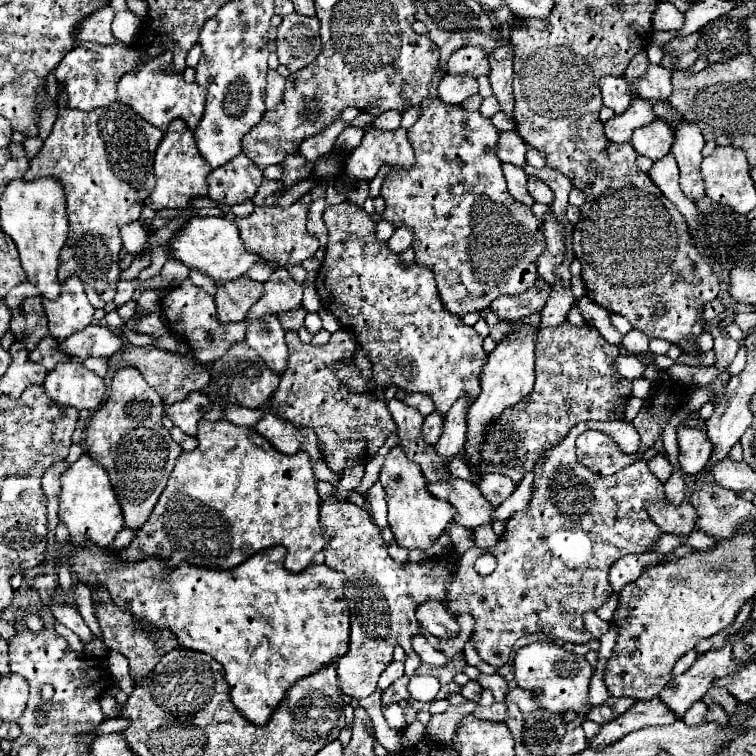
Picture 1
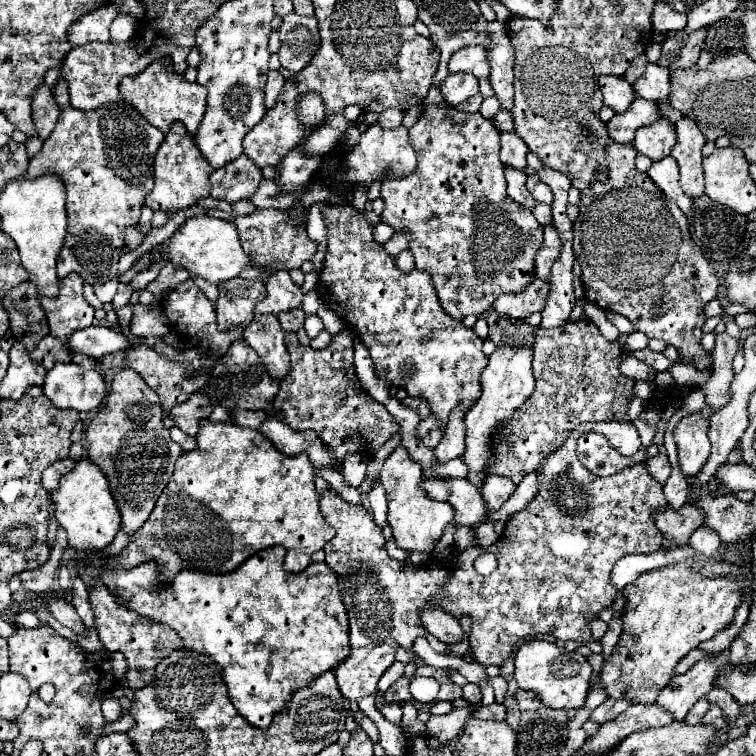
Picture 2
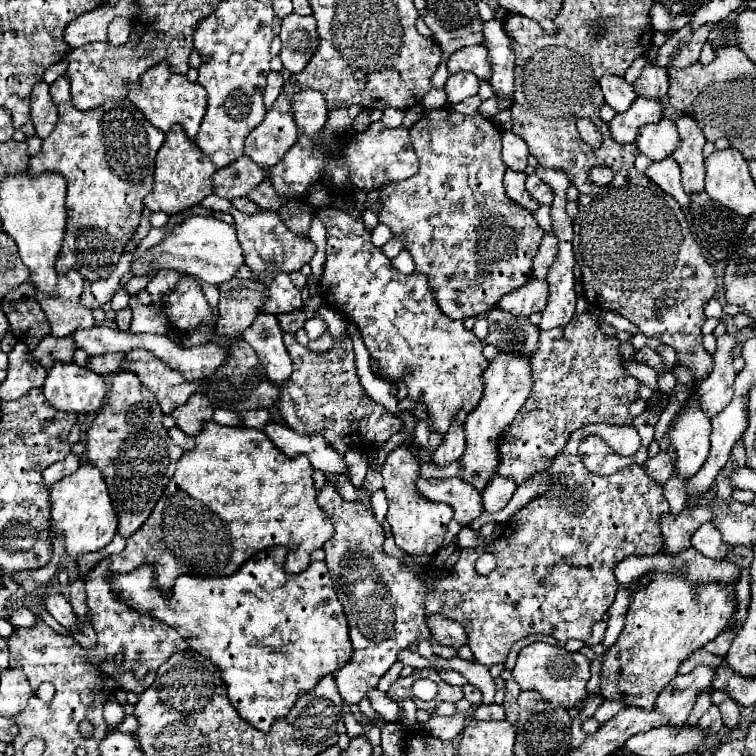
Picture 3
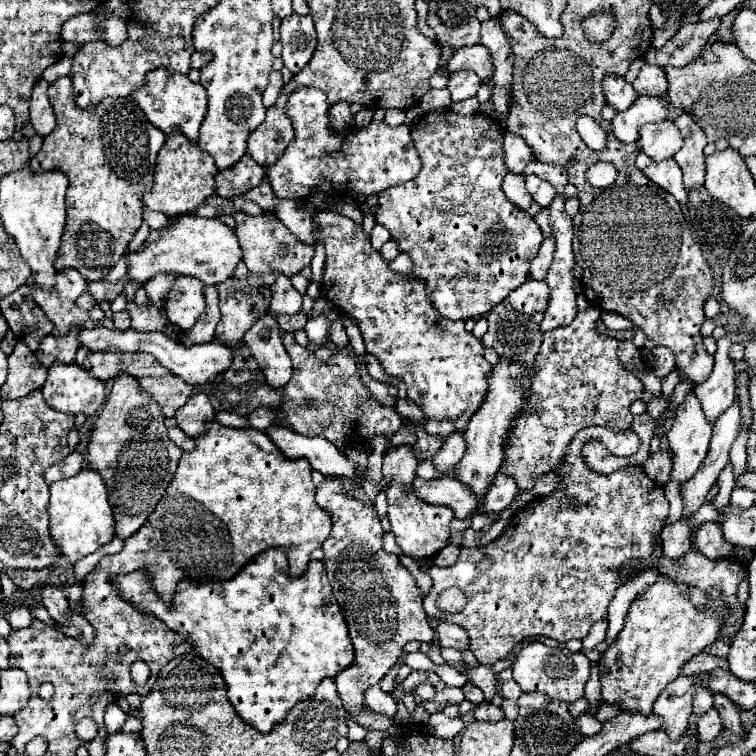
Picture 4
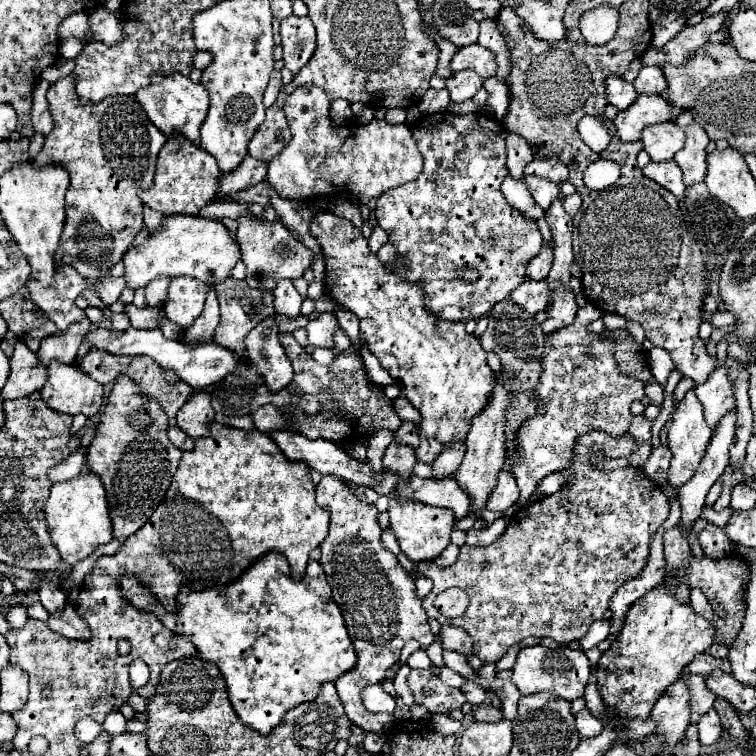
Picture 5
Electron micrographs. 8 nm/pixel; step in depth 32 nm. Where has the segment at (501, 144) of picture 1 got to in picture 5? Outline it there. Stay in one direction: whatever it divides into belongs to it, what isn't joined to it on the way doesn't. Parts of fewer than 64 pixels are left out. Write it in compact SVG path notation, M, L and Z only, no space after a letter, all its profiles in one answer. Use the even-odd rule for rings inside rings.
M508 134L508 136L506 136L506 154L508 154L506 166L508 166L508 170L510 170L510 176L522 178L526 164L530 164L530 162L534 160L532 148L528 146L528 142L526 142L522 136L512 136L512 134Z

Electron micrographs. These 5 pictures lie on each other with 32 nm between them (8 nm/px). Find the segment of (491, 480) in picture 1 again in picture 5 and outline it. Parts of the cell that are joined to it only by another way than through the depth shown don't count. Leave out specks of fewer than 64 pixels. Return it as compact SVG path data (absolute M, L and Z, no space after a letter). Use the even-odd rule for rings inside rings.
M502 470L498 474L496 488L490 492L490 496L486 500L486 508L492 510L492 512L504 512L512 504L516 504L516 500L518 500L516 480L514 480L512 474L508 474L506 470Z

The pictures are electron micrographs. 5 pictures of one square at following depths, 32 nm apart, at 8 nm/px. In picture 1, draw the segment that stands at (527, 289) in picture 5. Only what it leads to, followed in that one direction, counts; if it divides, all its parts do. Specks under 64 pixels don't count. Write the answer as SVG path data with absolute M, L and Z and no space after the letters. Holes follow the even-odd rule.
M542 278L536 280L536 284L520 294L520 296L500 296L496 302L492 302L490 310L500 318L500 320L520 320L526 318L534 312L540 312L550 296L552 288L548 282Z

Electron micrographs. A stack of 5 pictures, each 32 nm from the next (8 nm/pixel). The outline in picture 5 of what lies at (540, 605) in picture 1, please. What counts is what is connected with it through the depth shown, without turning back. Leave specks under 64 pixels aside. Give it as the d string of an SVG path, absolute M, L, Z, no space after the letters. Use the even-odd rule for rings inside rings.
M588 430L574 444L570 466L574 474L566 480L564 488L552 496L530 502L528 508L516 510L512 522L494 544L484 548L464 544L458 560L450 568L438 568L434 562L418 564L418 572L434 582L432 592L422 600L426 614L440 624L446 622L464 628L474 640L474 654L484 664L498 662L514 644L520 644L520 640L528 636L548 636L560 644L580 640L592 622L604 618L614 592L626 582L626 578L636 578L642 572L650 554L650 538L668 518L668 498L640 468L628 466L616 472L600 472L590 464L592 452L602 451L607 457L617 458L632 454L632 450L636 450L636 440L628 432L612 436L604 430ZM450 586L462 588L468 594L470 604L462 616L444 620L434 606L434 598Z

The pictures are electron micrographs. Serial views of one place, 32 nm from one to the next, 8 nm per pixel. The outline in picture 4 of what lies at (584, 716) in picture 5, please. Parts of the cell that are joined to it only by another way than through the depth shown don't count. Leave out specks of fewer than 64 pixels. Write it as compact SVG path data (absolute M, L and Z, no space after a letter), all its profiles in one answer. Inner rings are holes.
M580 714L576 722L578 722L580 732L582 732L584 736L592 736L592 734L600 732L600 728L602 728L602 724L600 724L594 716L590 716L590 714Z

